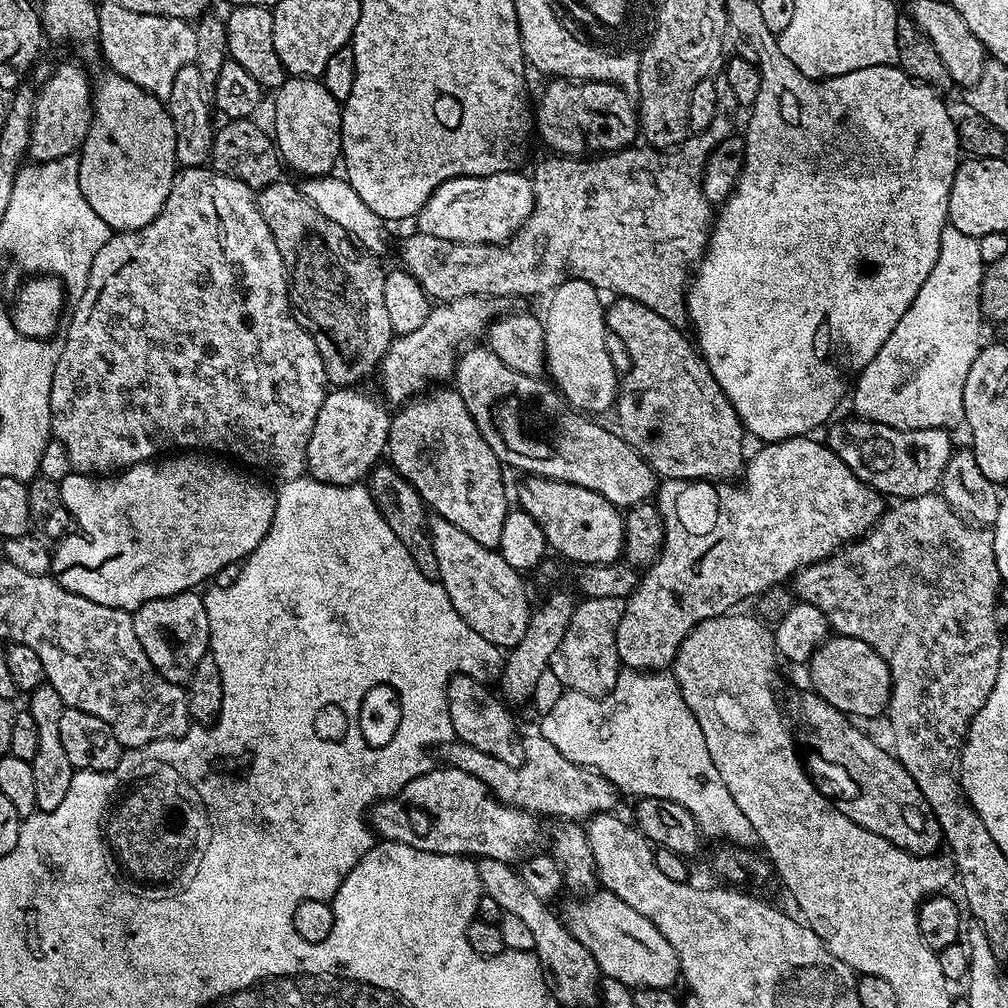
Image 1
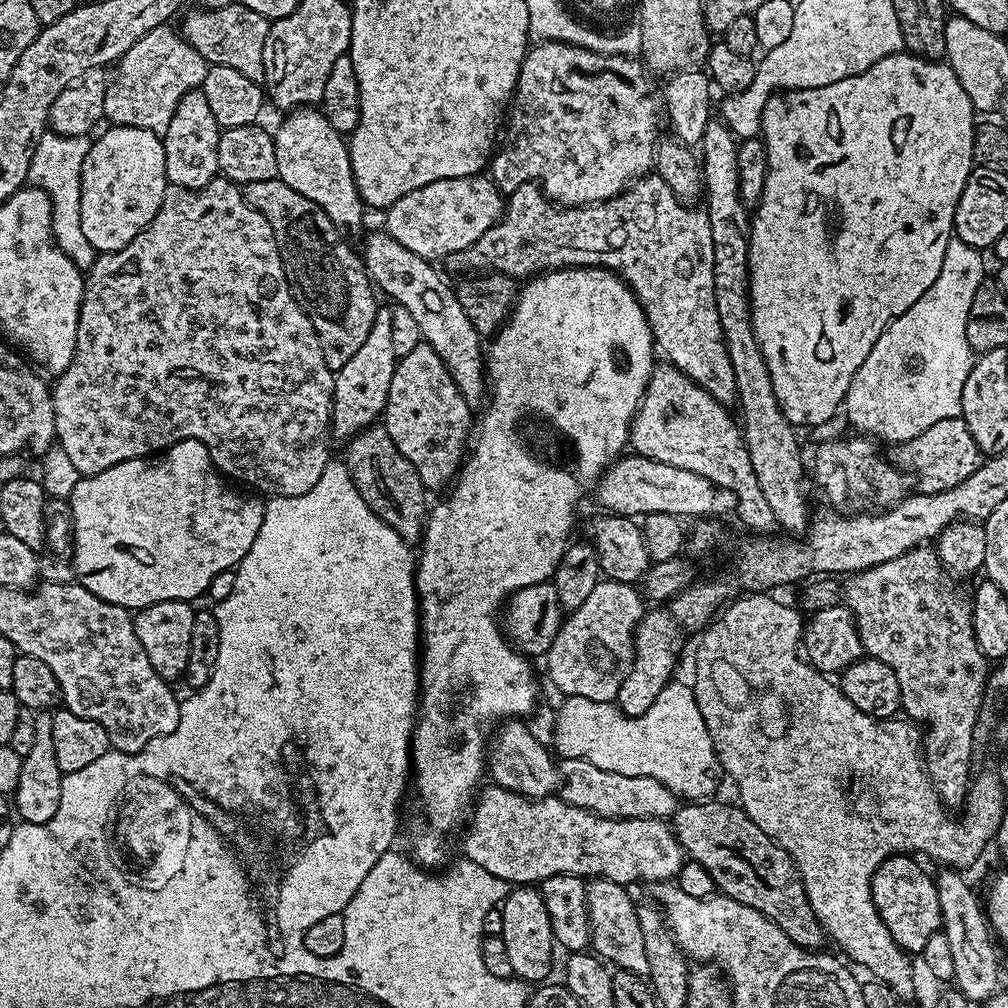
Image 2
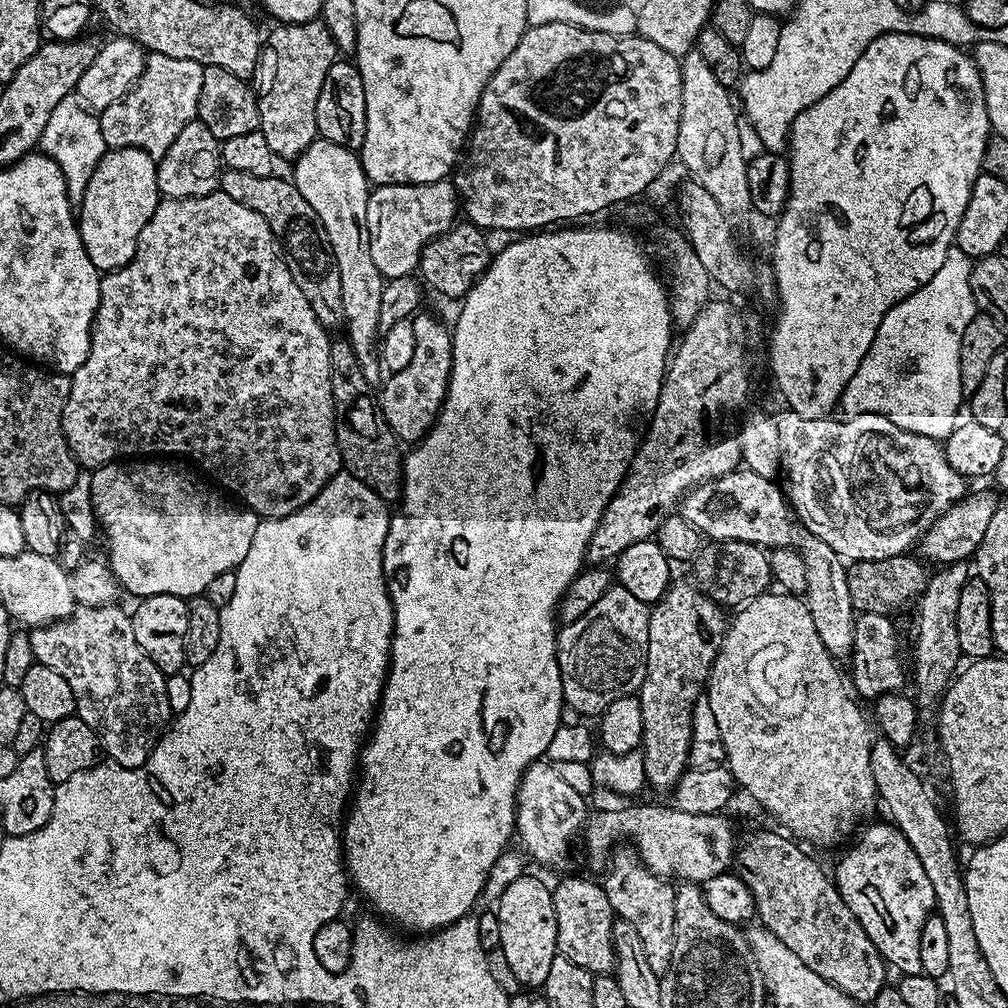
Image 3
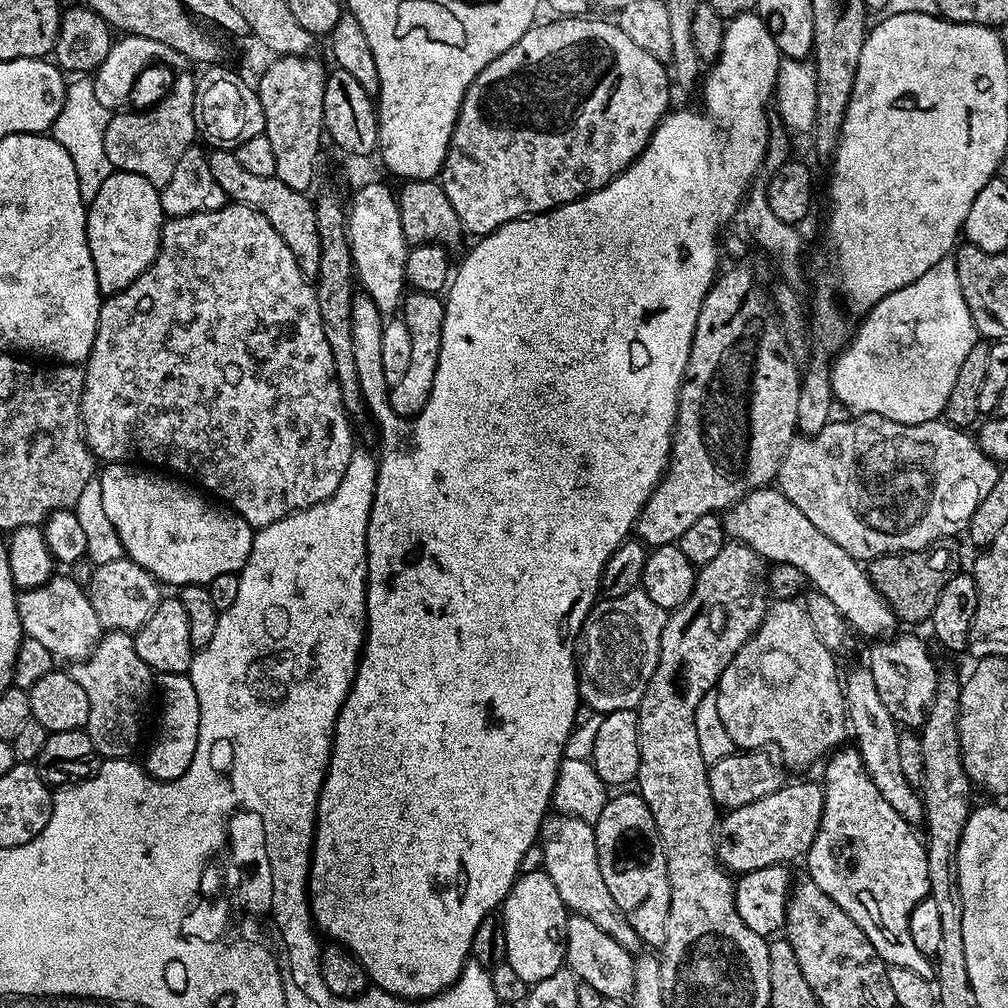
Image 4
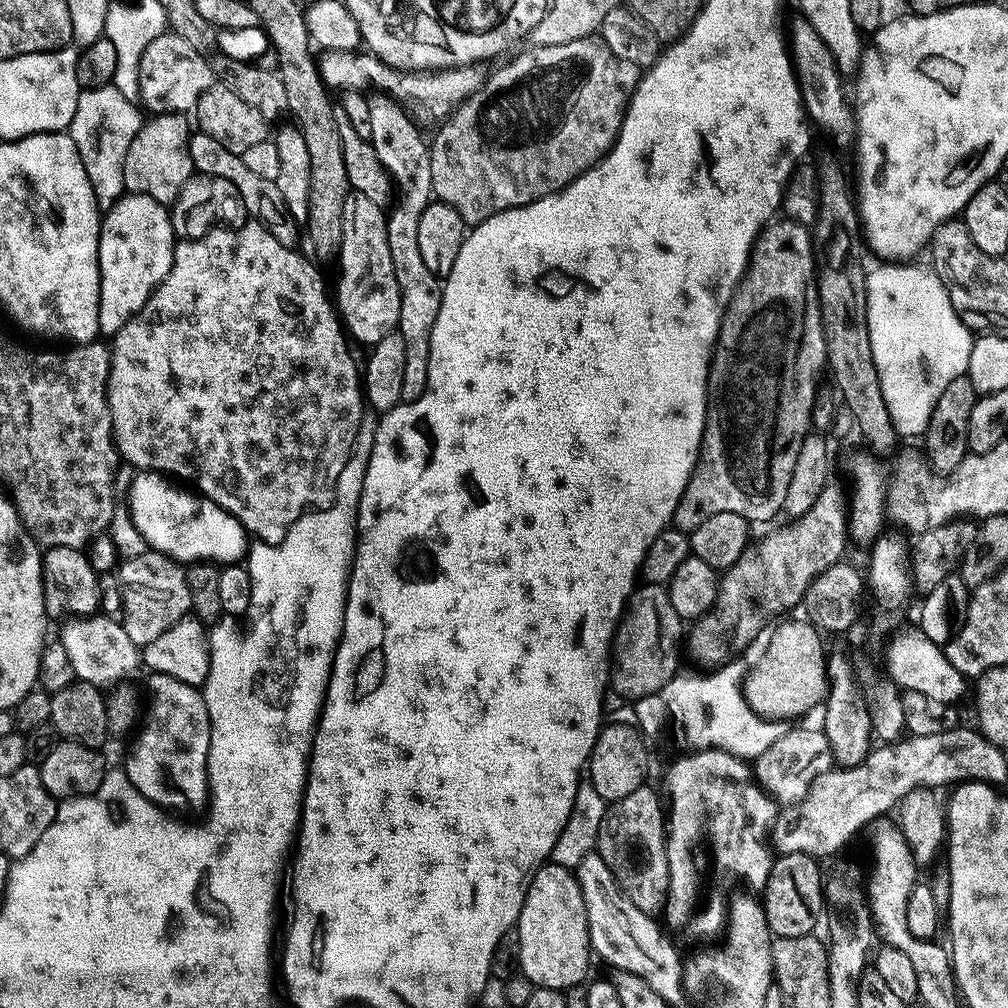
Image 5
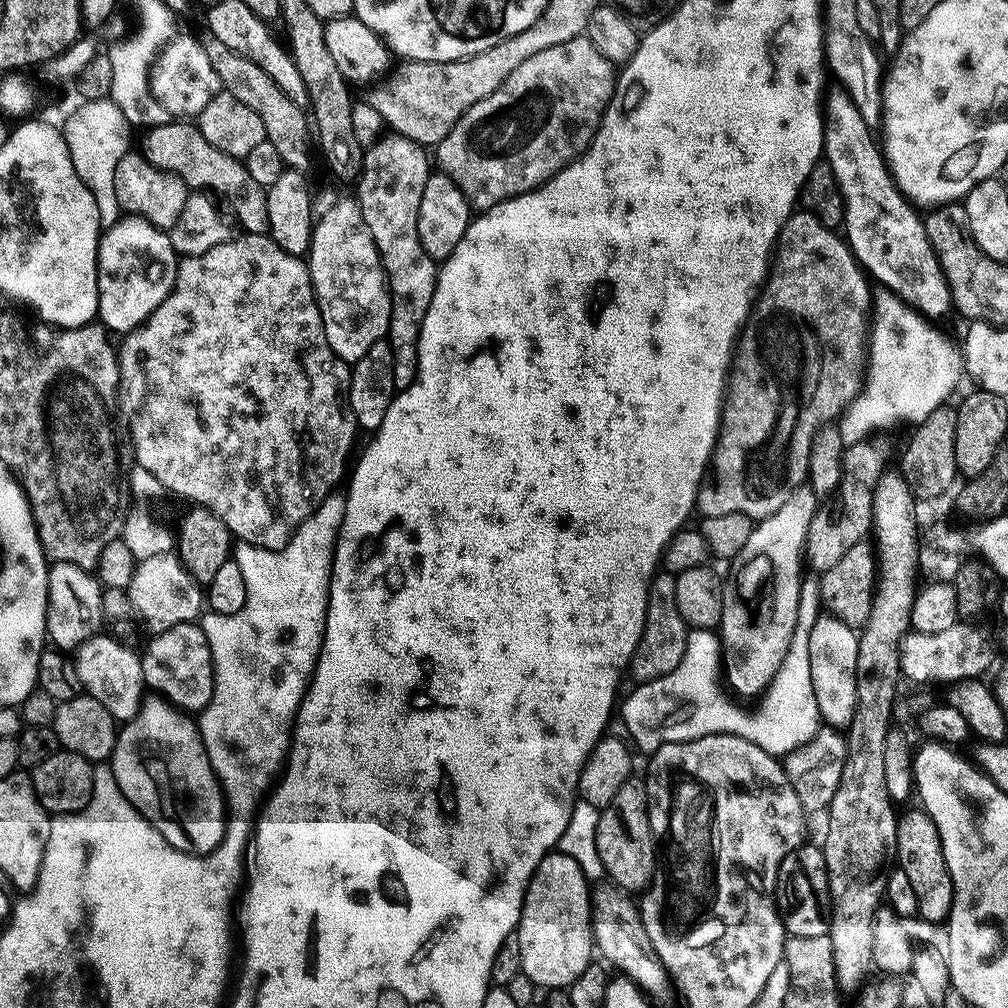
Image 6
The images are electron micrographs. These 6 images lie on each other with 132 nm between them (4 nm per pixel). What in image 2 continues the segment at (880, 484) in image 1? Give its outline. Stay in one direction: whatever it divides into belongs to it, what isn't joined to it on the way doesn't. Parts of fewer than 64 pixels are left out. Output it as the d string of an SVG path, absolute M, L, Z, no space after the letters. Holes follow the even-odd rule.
M963 416L942 418L942 422L934 422L930 430L922 430L918 438L910 438L901 444L893 444L886 455L898 471L907 474L923 494L938 494L958 486L958 482L966 482L974 470L982 462L982 453L974 442L974 434L970 434L970 426L966 426Z

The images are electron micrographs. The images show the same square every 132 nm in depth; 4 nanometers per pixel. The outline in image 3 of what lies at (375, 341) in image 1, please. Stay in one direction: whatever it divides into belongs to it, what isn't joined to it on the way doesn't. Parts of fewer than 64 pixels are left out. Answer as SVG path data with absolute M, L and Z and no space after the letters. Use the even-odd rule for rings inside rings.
M224 168L220 174L218 188L219 191L230 194L234 202L242 202L242 206L250 206L250 210L263 214L270 230L277 238L294 282L298 282L298 290L306 294L306 302L310 302L318 322L325 330L339 329L344 322L342 282L338 278L326 230L323 228L322 219L299 193L293 181L288 178L283 180L280 174L259 176L245 174L242 170Z

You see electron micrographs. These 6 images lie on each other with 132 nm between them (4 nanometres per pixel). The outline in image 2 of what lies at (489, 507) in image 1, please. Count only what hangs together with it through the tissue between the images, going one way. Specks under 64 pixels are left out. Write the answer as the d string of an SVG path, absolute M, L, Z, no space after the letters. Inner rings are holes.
M421 342L414 346L414 350L410 350L410 354L397 359L394 378L390 378L390 394L386 398L386 406L382 413L382 425L403 457L418 470L418 475L428 490L440 487L443 489L455 481L470 444L470 433L474 428L472 412L473 409L460 393L460 387L454 382L454 378L450 378L450 370L446 370L442 358L438 358L431 346Z

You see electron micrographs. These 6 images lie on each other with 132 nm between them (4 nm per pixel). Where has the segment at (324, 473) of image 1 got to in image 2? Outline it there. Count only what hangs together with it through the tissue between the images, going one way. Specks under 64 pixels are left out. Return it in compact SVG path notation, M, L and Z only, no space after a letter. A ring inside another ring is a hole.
M377 307L374 326L366 334L366 342L346 362L346 366L335 369L332 385L332 426L331 435L341 442L347 442L364 428L375 425L381 419L386 398L390 394L390 378L394 378L397 356L392 345L390 318L392 308Z

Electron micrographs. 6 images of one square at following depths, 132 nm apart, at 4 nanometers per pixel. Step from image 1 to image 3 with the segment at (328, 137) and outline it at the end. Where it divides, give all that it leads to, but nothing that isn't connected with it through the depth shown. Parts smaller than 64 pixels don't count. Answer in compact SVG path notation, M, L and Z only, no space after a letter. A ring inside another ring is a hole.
M323 138L312 141L310 147L298 156L293 165L293 184L306 202L313 206L314 212L322 219L323 228L326 230L328 245L338 270L338 278L342 282L342 310L344 311L343 331L346 333L347 342L353 348L354 356L358 360L362 374L372 386L379 385L382 380L382 361L378 355L378 345L382 340L380 319L378 313L382 303L382 290L386 283L384 275L374 266L374 258L370 256L370 242L372 229L368 220L368 202L370 194L370 181L361 165L359 155L350 148L338 146Z

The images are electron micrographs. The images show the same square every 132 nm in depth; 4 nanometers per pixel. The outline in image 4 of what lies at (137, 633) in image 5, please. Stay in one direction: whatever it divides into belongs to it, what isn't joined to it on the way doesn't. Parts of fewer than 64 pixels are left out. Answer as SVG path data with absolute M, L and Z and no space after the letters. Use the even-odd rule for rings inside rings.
M130 559L95 565L90 585L92 605L105 629L135 634L154 614L162 599L162 585L152 573Z

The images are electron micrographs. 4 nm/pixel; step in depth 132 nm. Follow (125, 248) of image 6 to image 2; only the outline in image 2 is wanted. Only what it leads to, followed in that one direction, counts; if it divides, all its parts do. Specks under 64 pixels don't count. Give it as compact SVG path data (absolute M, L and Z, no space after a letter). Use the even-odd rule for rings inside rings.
M108 126L105 129L100 137L92 140L90 150L86 154L86 162L82 162L82 182L80 183L82 230L97 254L117 252L130 246L130 242L138 238L138 234L154 218L154 214L158 214L164 191L170 187L166 174L164 141L157 133L150 130L138 130L134 126L121 128Z

